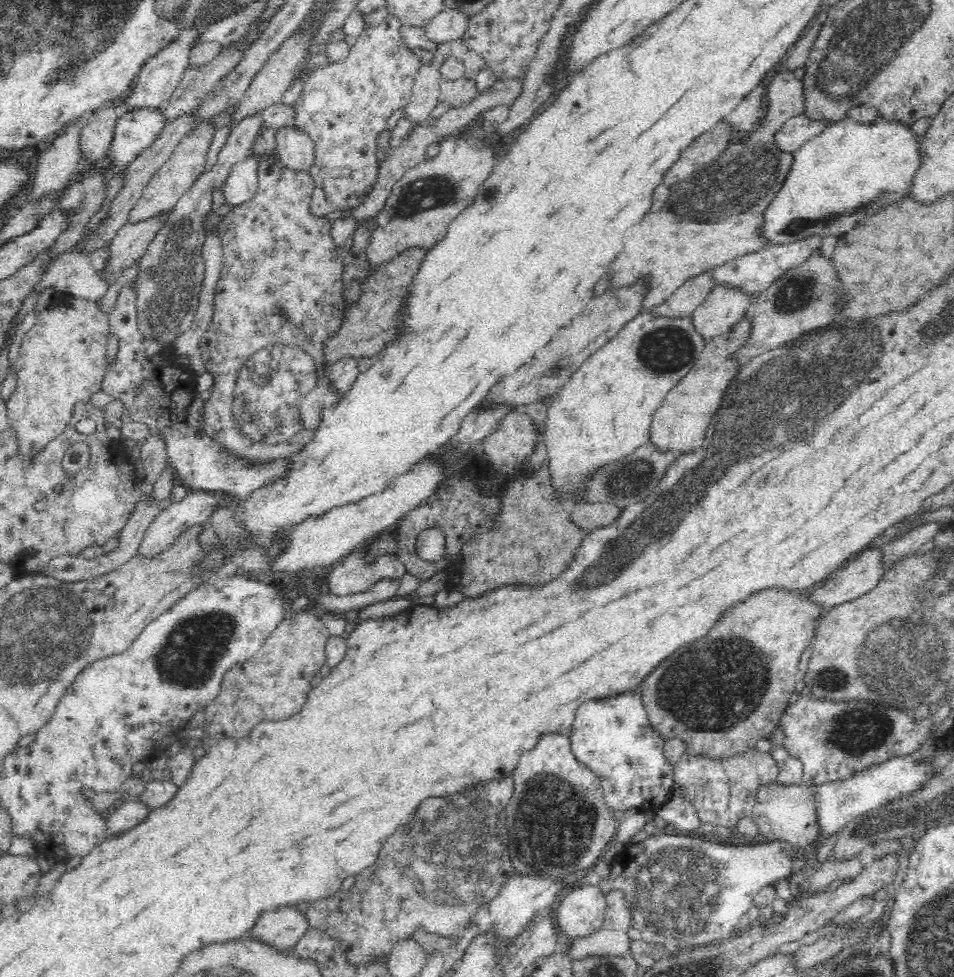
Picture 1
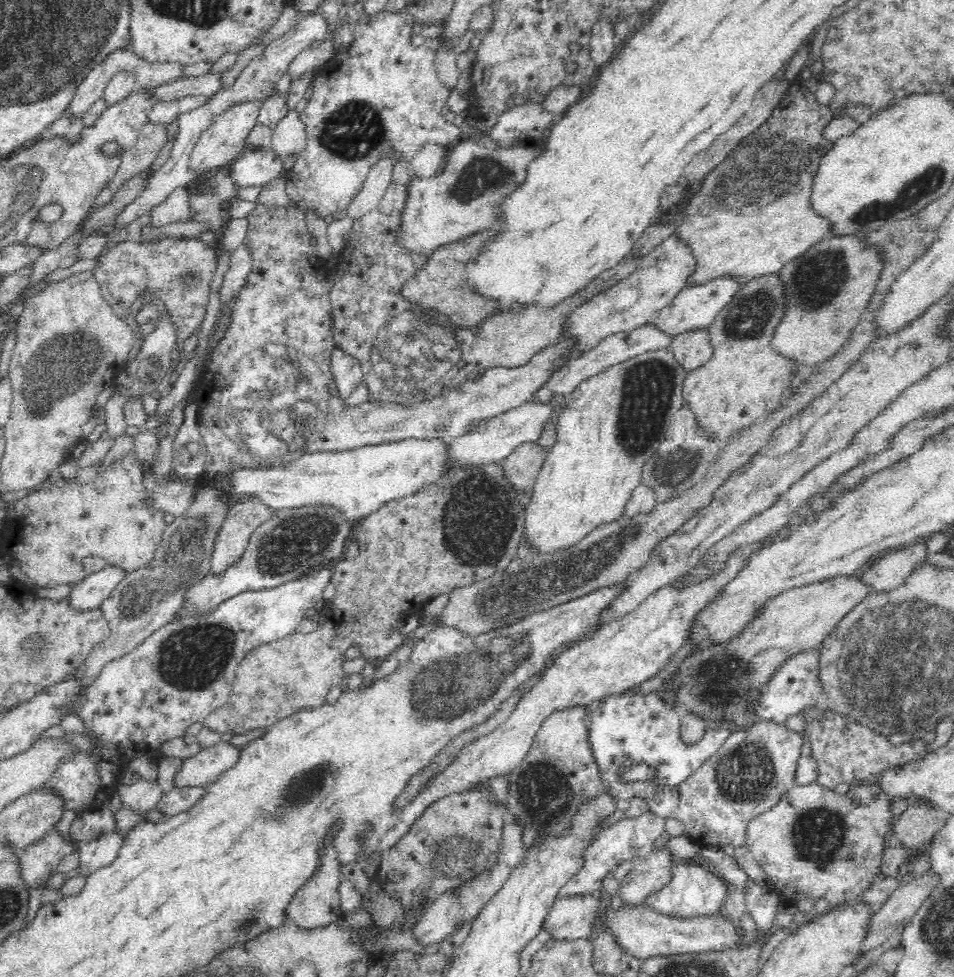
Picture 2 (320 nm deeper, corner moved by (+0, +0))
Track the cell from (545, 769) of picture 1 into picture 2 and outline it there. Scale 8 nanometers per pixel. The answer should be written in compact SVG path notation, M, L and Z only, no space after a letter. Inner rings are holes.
M566 708L552 713L541 725L526 758L511 774L511 782L506 798L507 812L511 820L517 822L521 828L523 848L530 851L534 844L546 838L558 838L564 830L572 828L574 816L580 812L582 806L592 804L602 791L601 776L594 757L591 754L591 744L588 741L588 708Z

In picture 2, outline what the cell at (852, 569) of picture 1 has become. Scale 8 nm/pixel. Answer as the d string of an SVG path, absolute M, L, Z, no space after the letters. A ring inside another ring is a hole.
M924 542L882 552L855 576L873 592L887 592L910 576L912 569L924 562Z

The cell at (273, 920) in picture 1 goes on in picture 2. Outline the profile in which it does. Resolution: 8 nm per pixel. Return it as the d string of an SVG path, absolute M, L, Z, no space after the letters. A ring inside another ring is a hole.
M335 828L328 836L326 848L322 850L322 866L319 872L287 902L284 907L284 916L286 922L298 925L306 930L314 930L314 928L323 928L330 924L335 924L338 917L344 913L341 908L338 887L340 880L343 878L342 870L339 868L337 860L335 860L335 852L329 846L329 838L335 833Z

